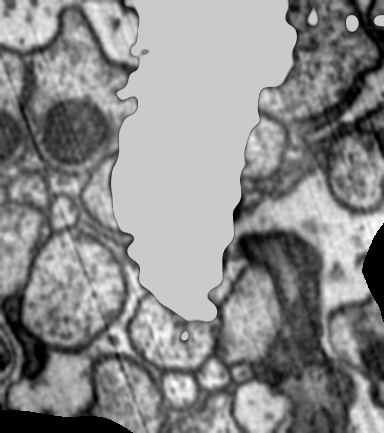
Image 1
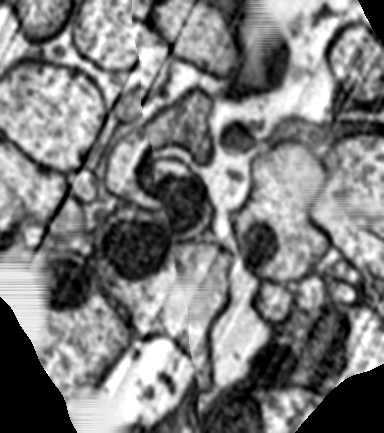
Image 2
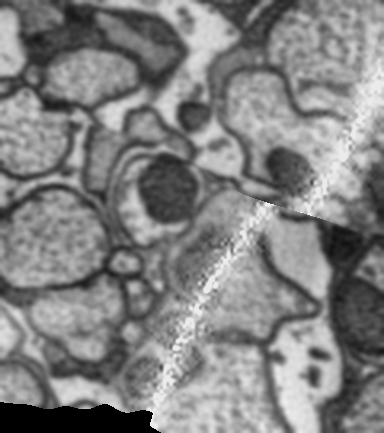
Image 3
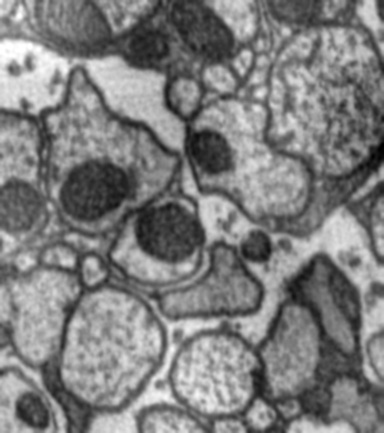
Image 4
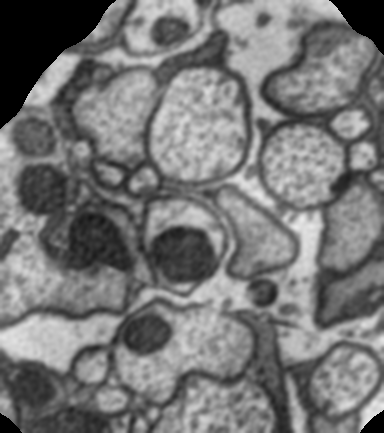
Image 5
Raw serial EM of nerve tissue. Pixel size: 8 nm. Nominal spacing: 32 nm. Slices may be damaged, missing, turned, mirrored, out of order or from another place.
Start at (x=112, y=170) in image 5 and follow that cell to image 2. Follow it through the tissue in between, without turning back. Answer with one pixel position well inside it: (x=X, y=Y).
(x=68, y=220)

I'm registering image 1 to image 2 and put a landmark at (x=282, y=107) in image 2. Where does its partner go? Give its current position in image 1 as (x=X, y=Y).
(x=285, y=210)

